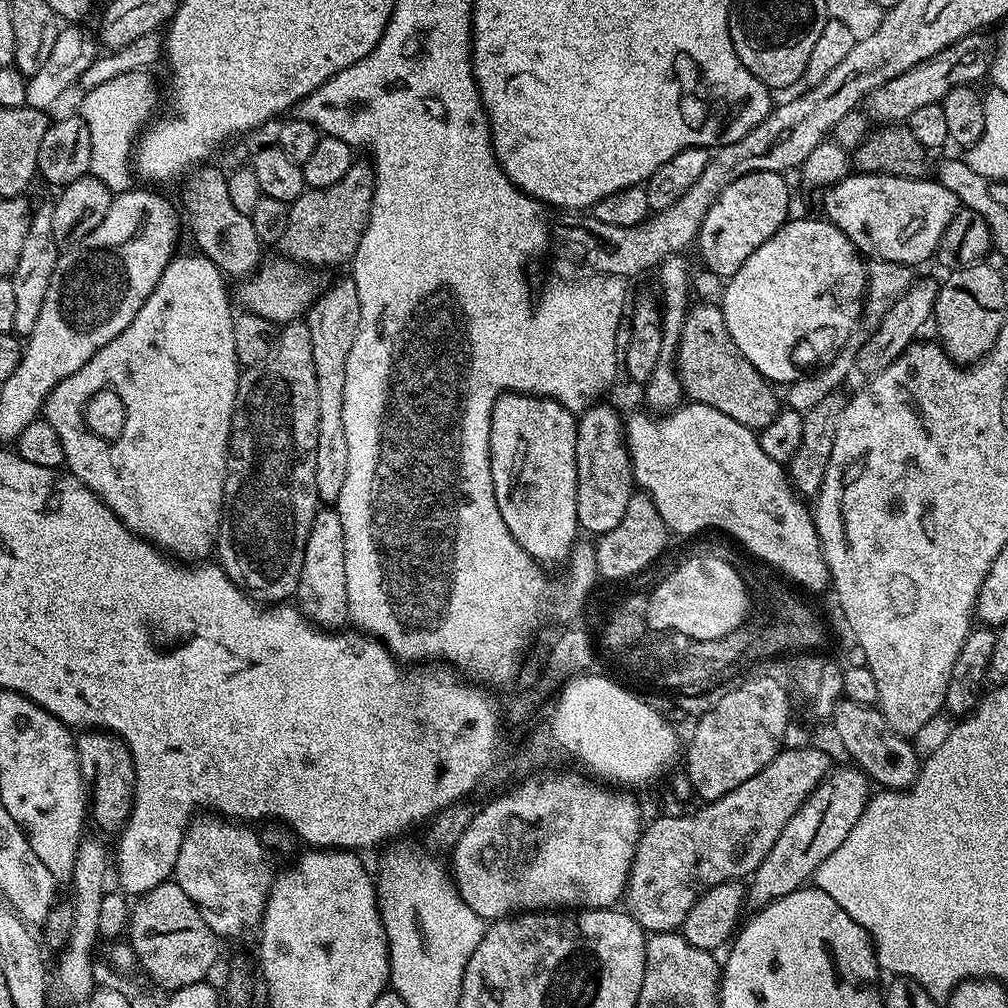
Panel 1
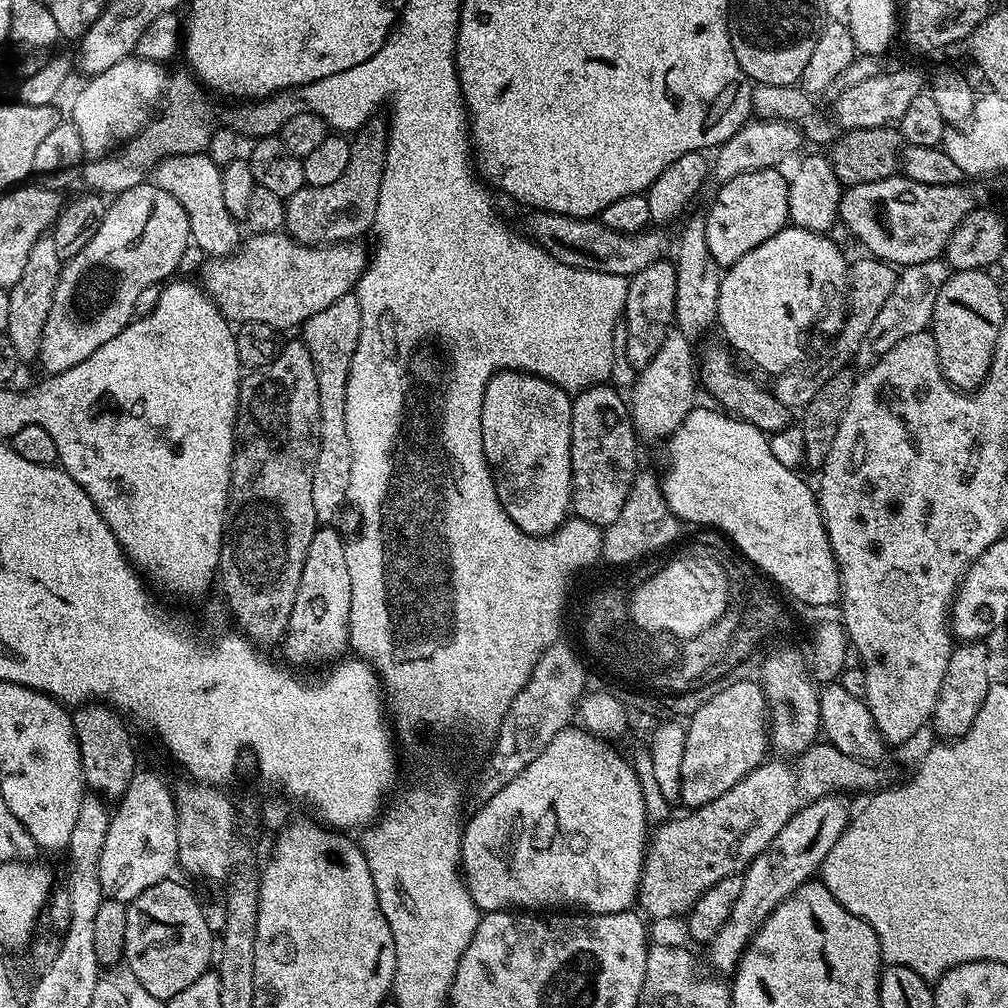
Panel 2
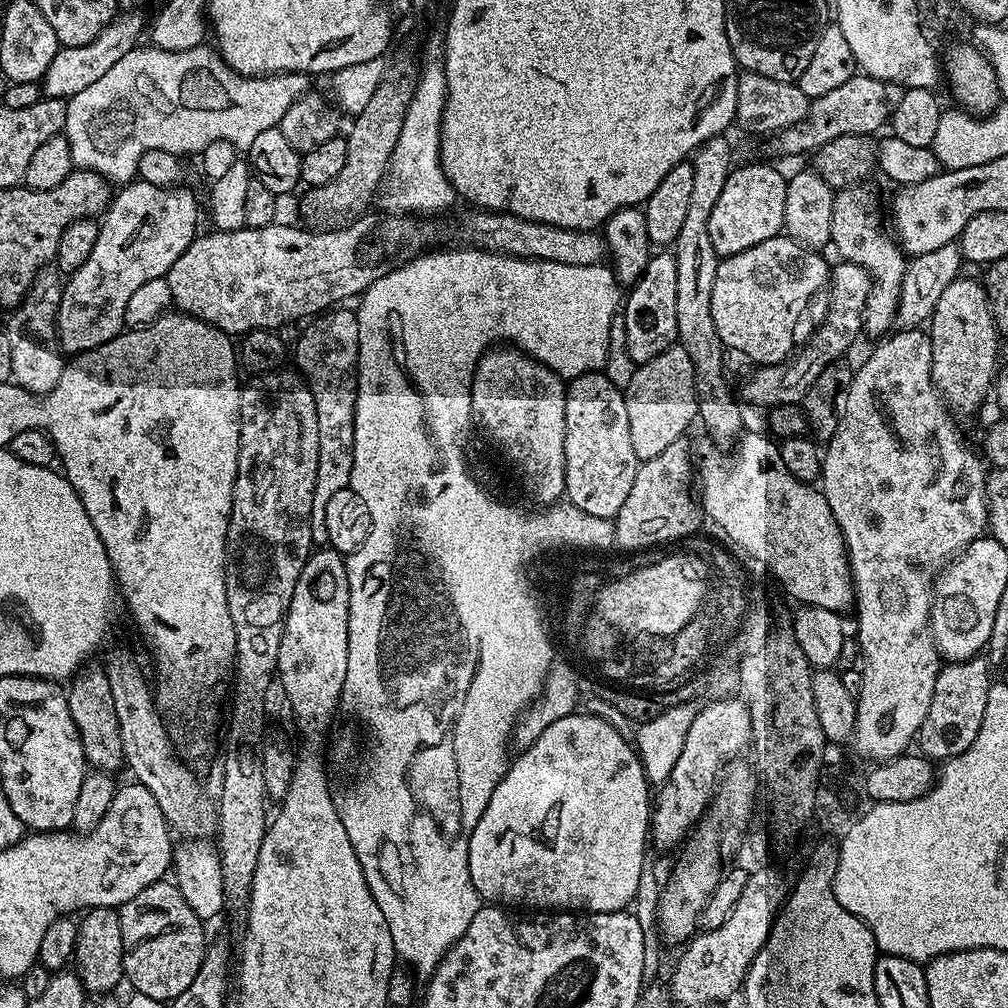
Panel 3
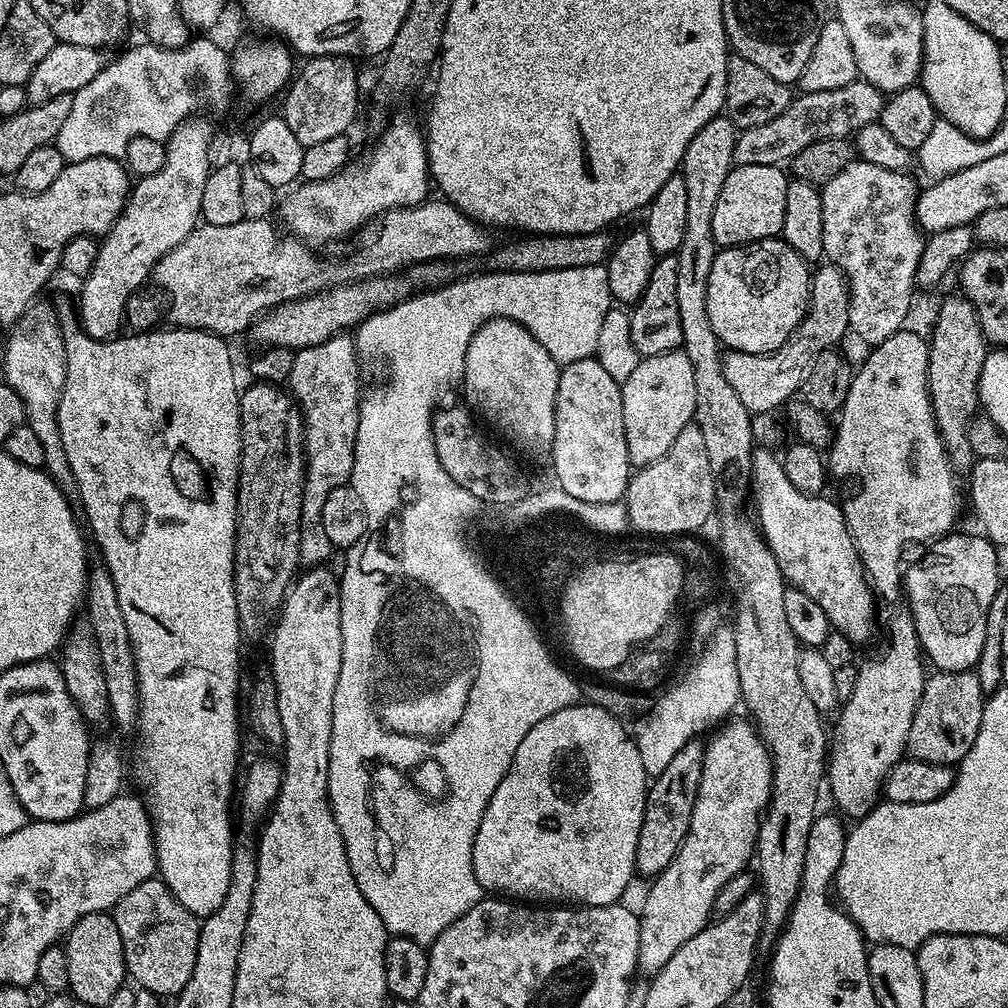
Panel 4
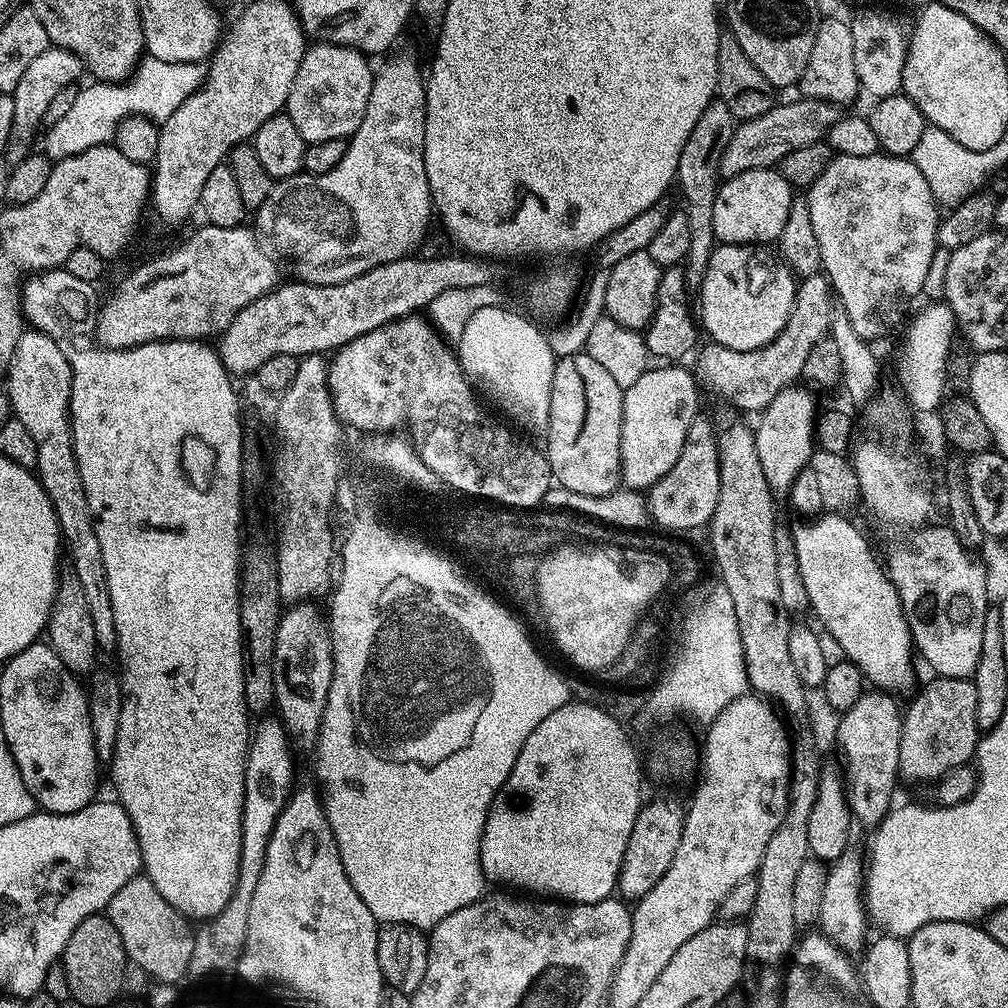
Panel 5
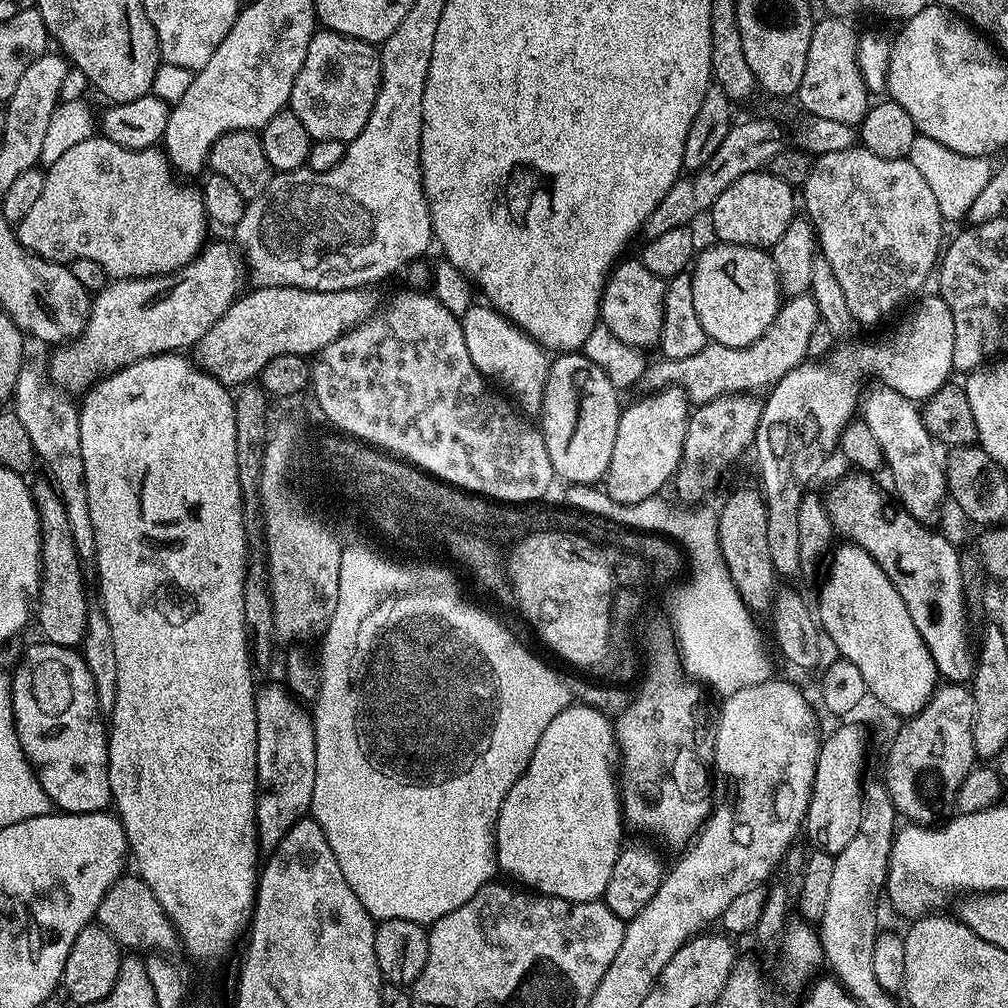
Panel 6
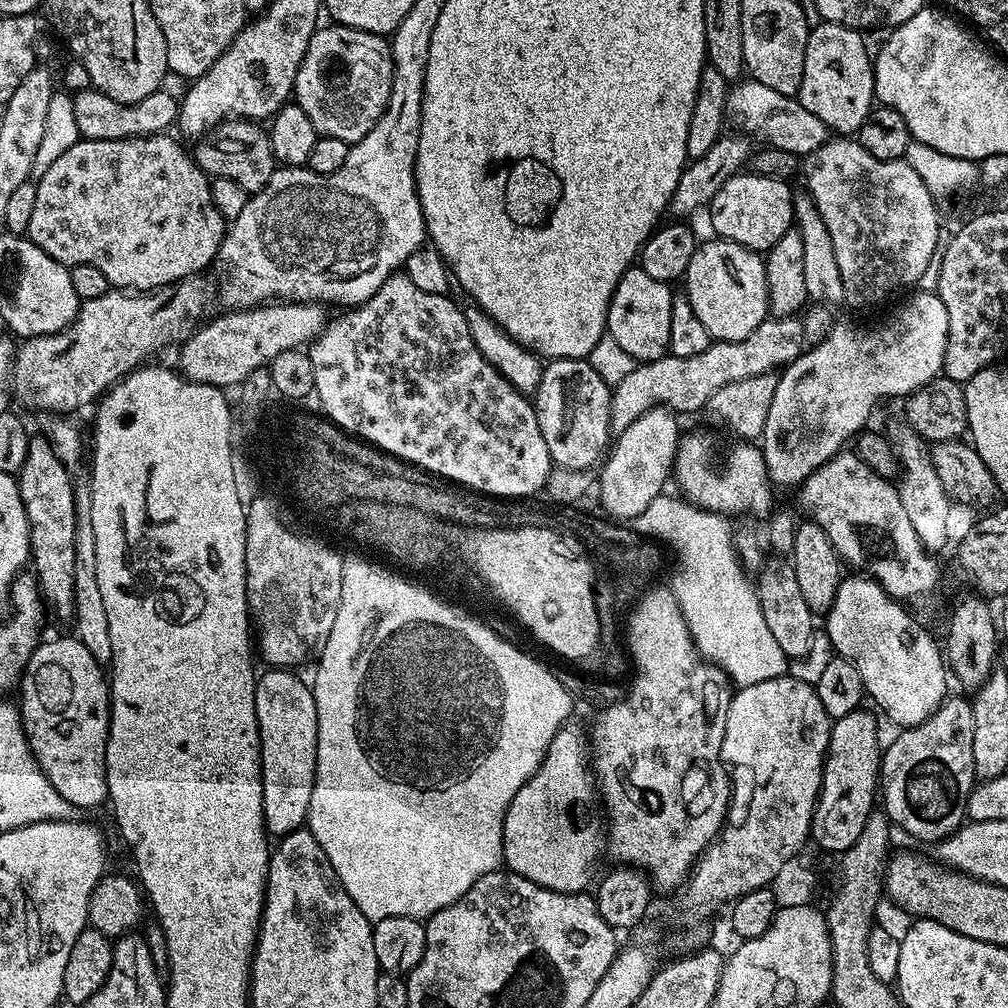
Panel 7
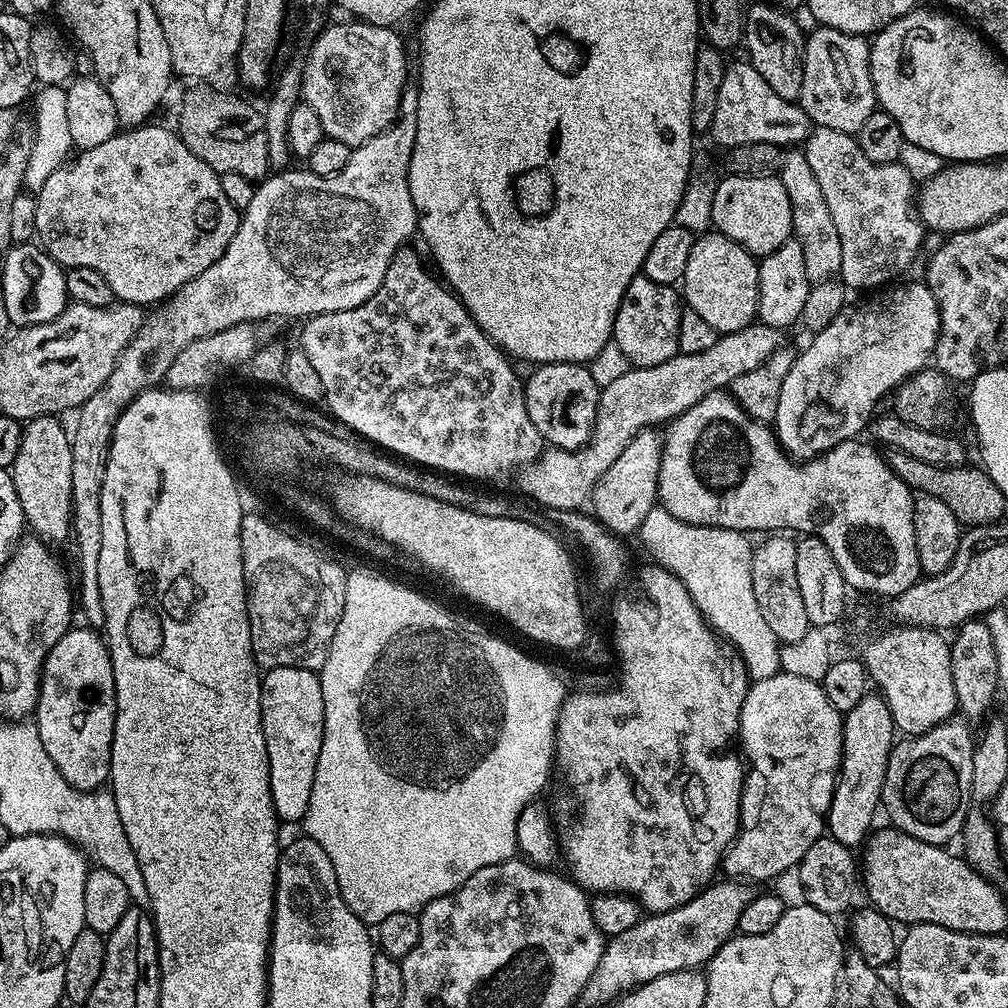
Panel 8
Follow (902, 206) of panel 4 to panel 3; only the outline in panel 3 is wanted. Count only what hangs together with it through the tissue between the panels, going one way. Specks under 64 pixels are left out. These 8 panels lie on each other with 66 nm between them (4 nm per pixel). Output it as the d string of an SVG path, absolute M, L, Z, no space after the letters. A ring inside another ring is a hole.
M857 186L839 191L835 198L831 219L831 245L843 260L862 266L872 276L872 292L867 295L866 310L863 311L863 331L876 336L887 335L895 325L898 298L901 294L902 278L908 258L899 243L880 226L876 213L872 212L872 198Z

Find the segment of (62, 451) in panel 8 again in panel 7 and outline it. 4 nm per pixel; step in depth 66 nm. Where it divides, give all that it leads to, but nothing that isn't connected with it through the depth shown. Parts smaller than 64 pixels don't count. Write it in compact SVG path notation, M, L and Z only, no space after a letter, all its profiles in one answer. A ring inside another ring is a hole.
M33 435L28 442L26 450L26 462L22 465L18 473L18 483L20 485L20 497L22 506L26 510L28 519L28 546L30 549L31 567L36 567L34 571L35 581L52 608L62 619L71 621L75 610L74 596L74 560L75 560L75 494L74 481L68 477L69 469L56 456L52 441L47 435Z

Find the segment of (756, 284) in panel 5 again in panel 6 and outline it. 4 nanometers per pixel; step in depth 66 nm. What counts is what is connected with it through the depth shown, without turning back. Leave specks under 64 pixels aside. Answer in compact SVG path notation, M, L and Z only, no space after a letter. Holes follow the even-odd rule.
M723 242L713 245L697 255L690 268L694 310L698 310L702 330L706 330L709 341L741 348L757 340L779 316L780 280L771 255L765 249Z

